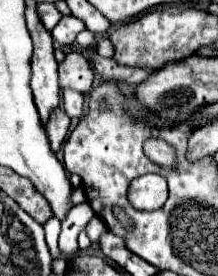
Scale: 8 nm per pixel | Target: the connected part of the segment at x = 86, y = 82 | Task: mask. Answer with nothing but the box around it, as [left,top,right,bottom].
[59,53,95,93]

